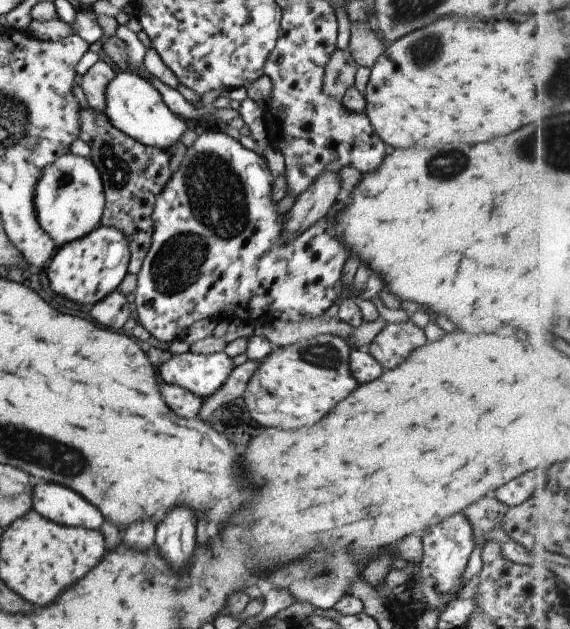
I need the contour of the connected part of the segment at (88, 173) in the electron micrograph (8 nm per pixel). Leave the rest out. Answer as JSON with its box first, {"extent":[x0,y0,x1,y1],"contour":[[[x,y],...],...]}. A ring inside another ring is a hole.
{"extent":[32,154,104,248],"contour":[[[65,154],[42,169],[34,187],[32,204],[39,227],[49,236],[55,248],[75,241],[95,229],[104,208],[103,184],[91,160]]]}

